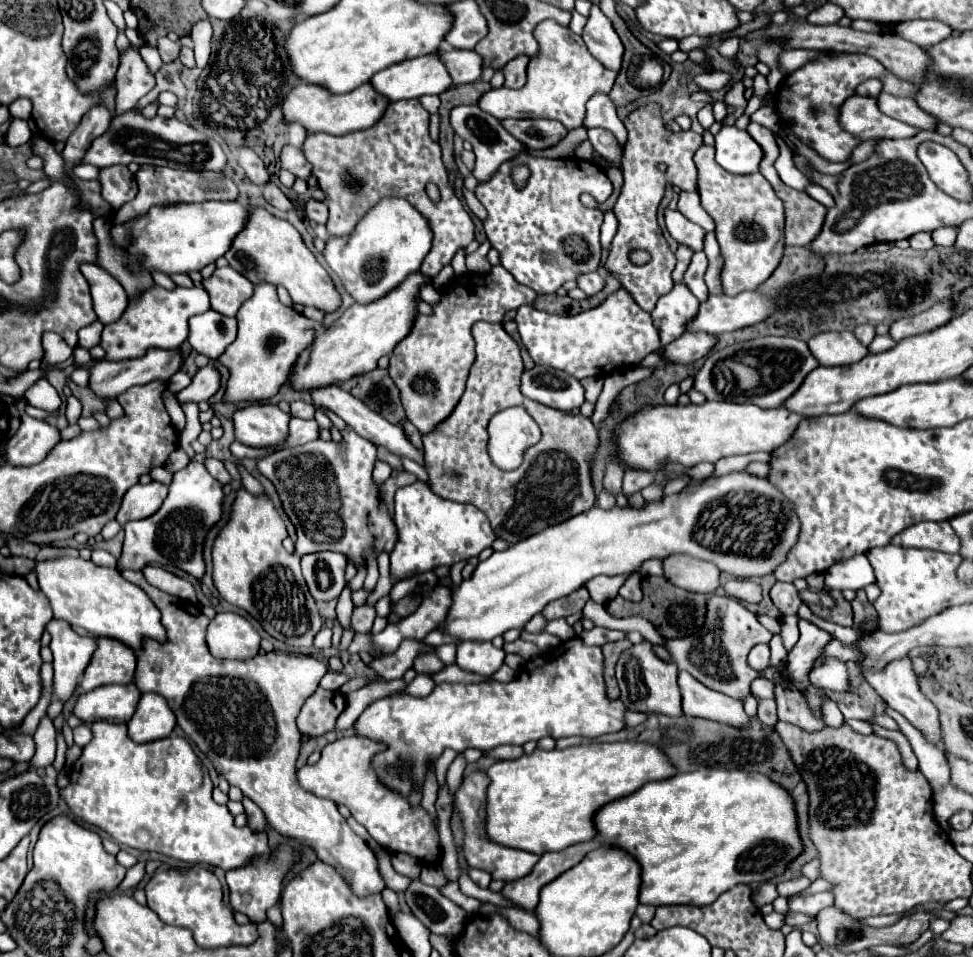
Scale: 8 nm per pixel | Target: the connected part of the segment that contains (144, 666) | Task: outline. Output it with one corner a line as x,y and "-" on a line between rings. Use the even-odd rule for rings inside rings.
121,570
123,578
139,586
147,592
147,596
153,600
153,604
161,612
161,624
167,630
167,640
157,642
151,638
143,640
141,652
137,654
137,672
135,672
135,684
137,688
145,692
155,692
167,698
171,710
177,716
177,724
181,730
197,744
197,748
211,760
213,768
223,774
223,778
237,786
243,796
251,798
265,814
271,828
275,828
279,834
295,838
307,846
311,846
321,860
337,868
351,884
353,890
359,896
375,894
385,888
385,882
377,868
377,858
371,852
371,848
347,826
347,820
339,814
337,804
327,798
319,798
299,786
297,780
297,756
301,748
301,734
295,726
297,712
301,710
301,704
317,690
319,680
325,676
327,666
319,662
313,656
289,656
279,652
267,652
257,654
253,660
245,662
231,662
231,660
217,660
209,654
205,648
205,628
209,624
209,618
201,614
199,606
173,598
167,592
161,592
159,588
153,588
147,584
143,572
139,570

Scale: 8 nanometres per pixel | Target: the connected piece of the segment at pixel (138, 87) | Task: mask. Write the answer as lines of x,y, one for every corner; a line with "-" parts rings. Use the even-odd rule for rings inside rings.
131,46
121,54
121,64
115,80
115,116
121,116
137,106
139,98
145,96
155,86
155,76
145,68
139,50

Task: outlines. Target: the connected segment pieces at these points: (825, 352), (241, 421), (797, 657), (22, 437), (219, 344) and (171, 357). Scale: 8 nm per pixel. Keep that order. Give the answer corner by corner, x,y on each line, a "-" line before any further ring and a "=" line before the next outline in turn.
851,330
817,334
809,340
809,350
821,366
845,366
869,354
869,348
861,344
=
249,404
233,414
235,438
253,448
277,446
287,438
289,418
275,404
=
799,620
799,630
801,636
797,640
797,648
791,648
787,654
787,670
789,670
789,680
799,690
805,690
811,686
809,672
813,670
815,664
813,660
819,658
819,654
833,640
833,636
805,620
=
24,397
16,398
15,406
20,413
21,426
9,438
5,448
7,462
15,466
31,466
45,460
49,450
53,450
53,446
61,442
59,428
51,426
45,420
31,418
25,412
25,403
=
213,310
197,314
189,320
189,344
199,354
217,360
237,336
237,320
221,316
=
149,348
149,352
145,352
145,356
139,358
129,358
129,360
119,360
119,362
105,362
99,360
89,372
91,372
91,390
95,394
99,394
101,398
115,398
119,392
129,390
131,386
137,384
147,384
153,380
169,380
175,372
179,372
183,366
183,354
181,348
175,350
163,350
163,348

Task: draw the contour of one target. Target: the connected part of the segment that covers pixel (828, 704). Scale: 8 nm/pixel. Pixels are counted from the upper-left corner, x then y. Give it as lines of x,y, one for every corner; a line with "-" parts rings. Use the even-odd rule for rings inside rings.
825,697
824,699
822,713
825,725
838,728
844,722
844,717
837,704
828,697

